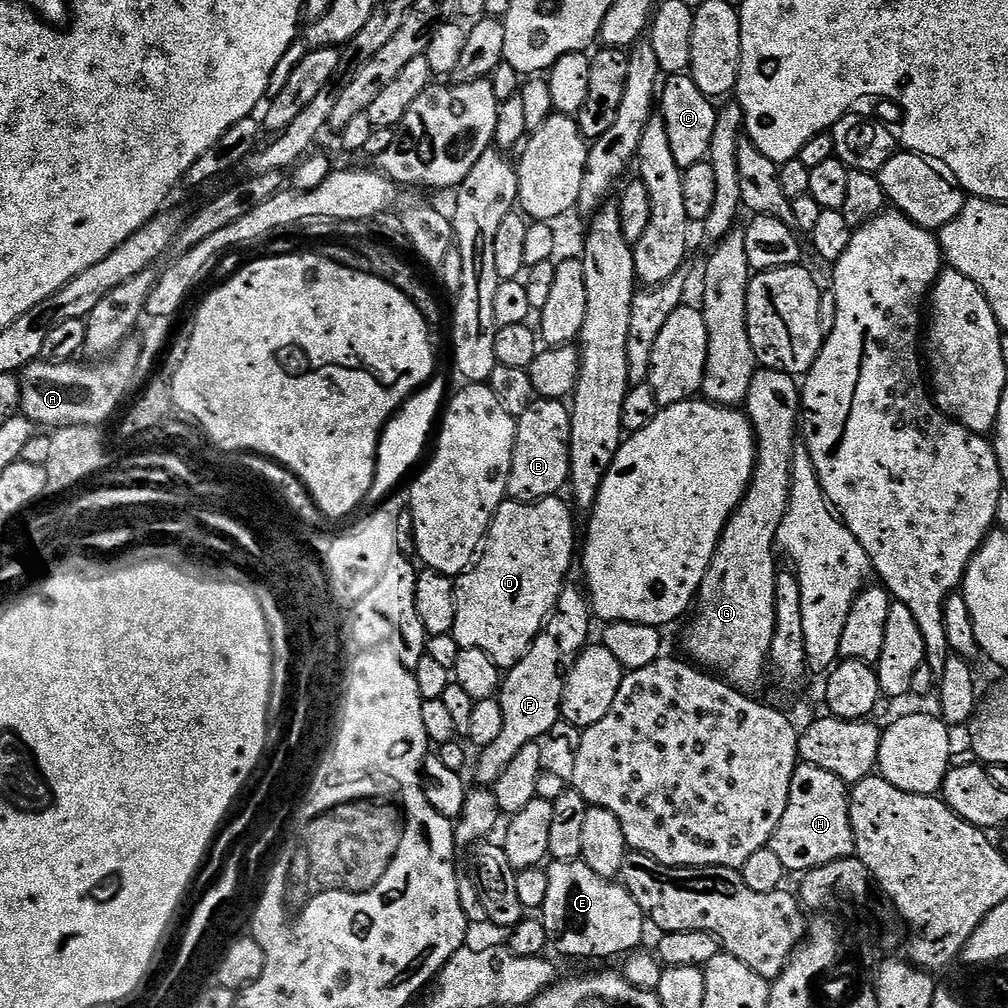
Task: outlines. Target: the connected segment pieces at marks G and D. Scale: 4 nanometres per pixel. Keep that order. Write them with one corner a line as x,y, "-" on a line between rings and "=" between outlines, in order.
760,368
750,382
746,415
752,423
752,432
756,436
756,465
752,471
752,480
744,491
740,504
722,530
720,541
706,570
706,578
702,578
698,599
694,604
696,617
684,632
684,648
693,656
691,659
701,669
723,678
727,683
741,690
752,690
748,688
754,687
763,678
764,668
766,672
766,665
770,660
768,651
772,645
776,625
774,586
778,571
777,553
774,549
777,547
776,535
788,509
790,498
792,453
798,444
798,417
802,412
800,394
801,389
793,377
773,368
=
559,495
531,502
505,499
492,516
492,525
488,528
488,535
474,567
455,581
456,617
450,635
458,642
460,649
482,650
501,670
512,668
528,653
528,647
548,617
555,612
560,592
569,579
572,555
578,552
578,532
576,536
576,524
572,521
573,509
568,509
560,499

